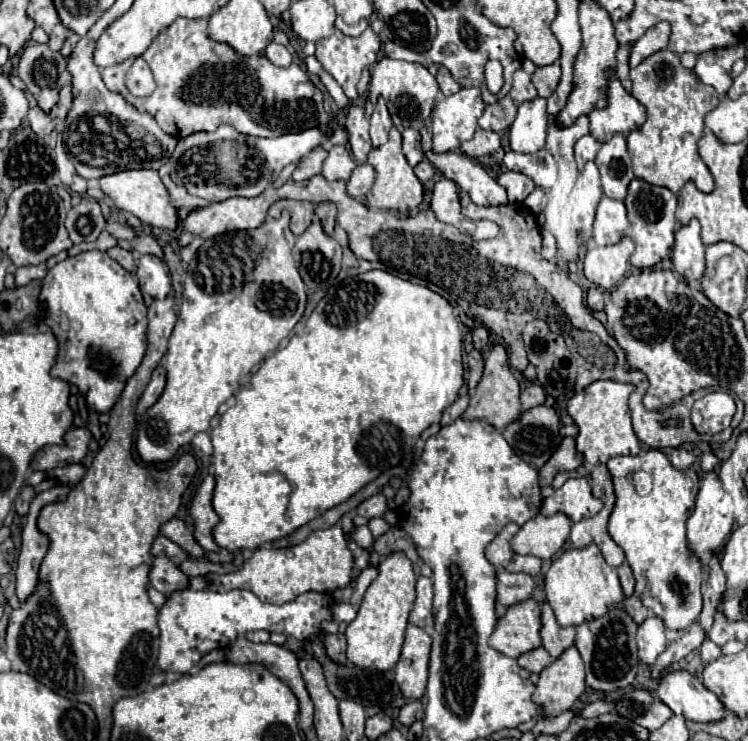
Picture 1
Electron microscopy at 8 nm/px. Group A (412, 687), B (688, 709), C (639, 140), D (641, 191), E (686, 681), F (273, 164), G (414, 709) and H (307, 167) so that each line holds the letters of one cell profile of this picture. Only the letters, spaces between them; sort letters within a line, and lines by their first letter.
A
B E
C
D
F
G
H

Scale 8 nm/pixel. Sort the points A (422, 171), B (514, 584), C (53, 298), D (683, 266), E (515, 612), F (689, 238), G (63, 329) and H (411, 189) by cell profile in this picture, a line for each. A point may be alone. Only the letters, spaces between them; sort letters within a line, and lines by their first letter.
A
B
C G
D F
E
H

